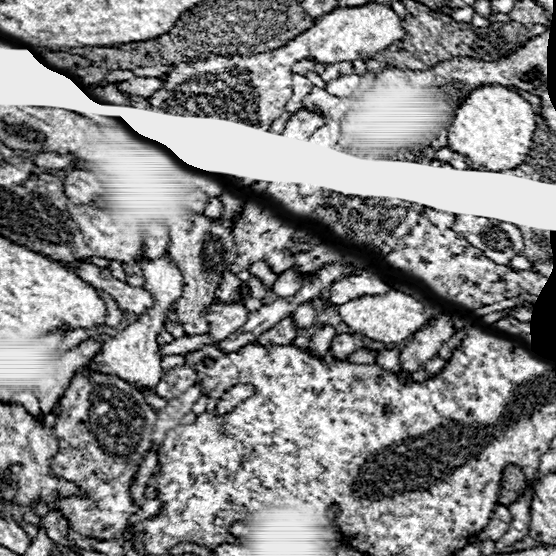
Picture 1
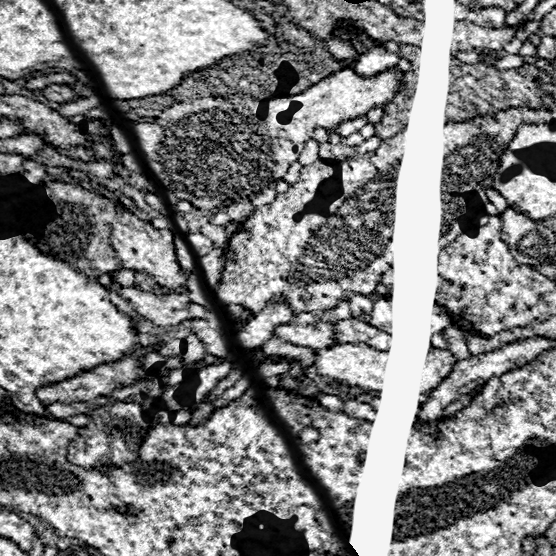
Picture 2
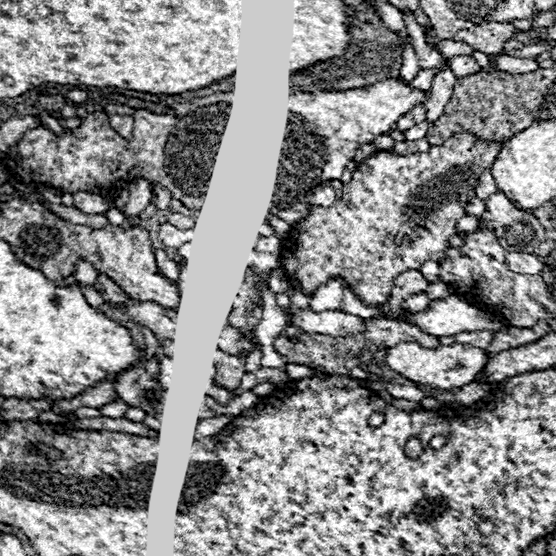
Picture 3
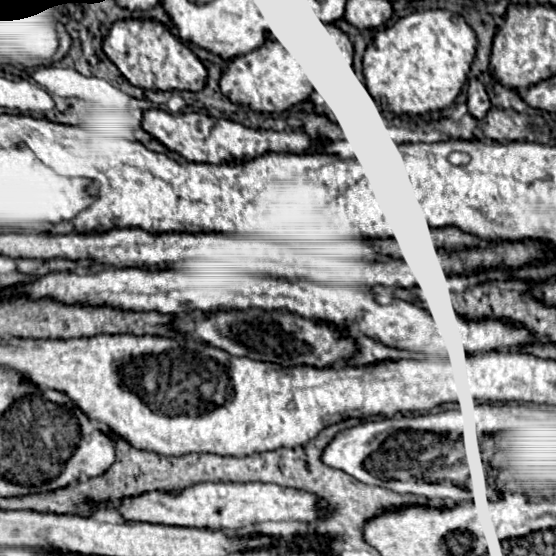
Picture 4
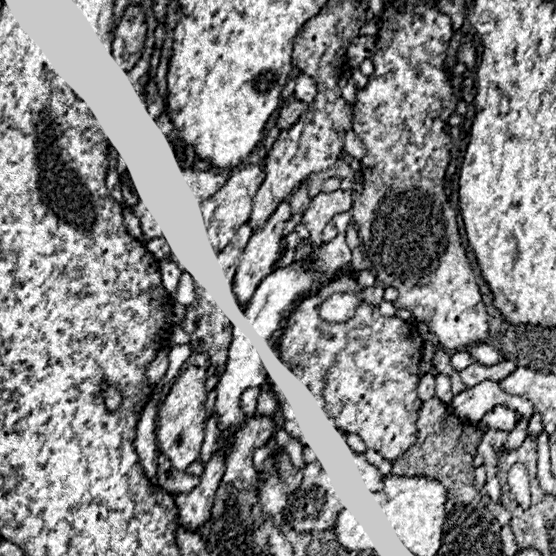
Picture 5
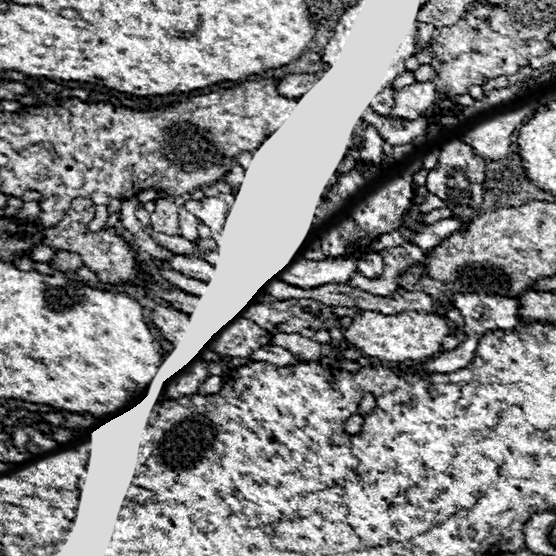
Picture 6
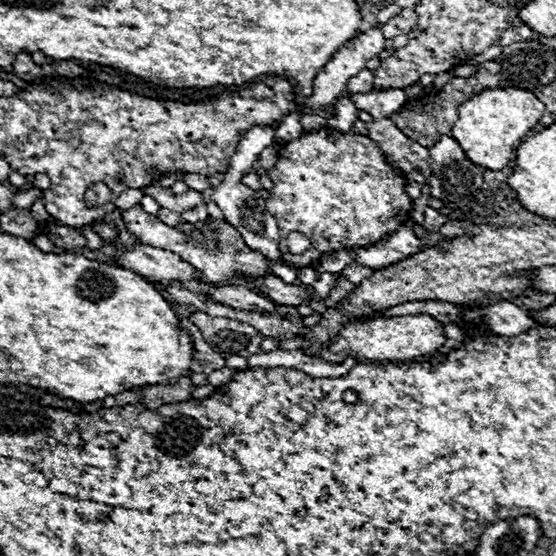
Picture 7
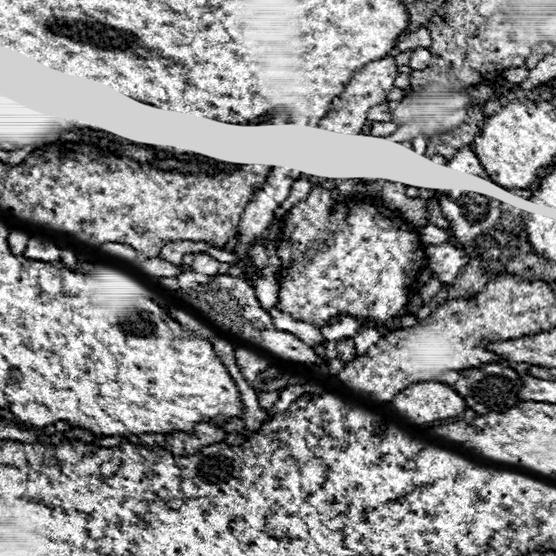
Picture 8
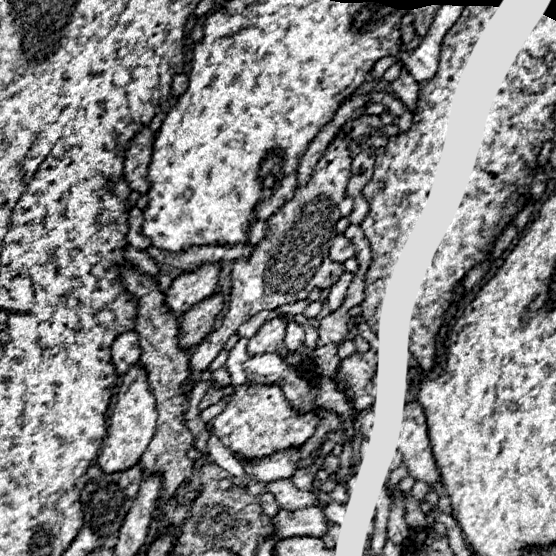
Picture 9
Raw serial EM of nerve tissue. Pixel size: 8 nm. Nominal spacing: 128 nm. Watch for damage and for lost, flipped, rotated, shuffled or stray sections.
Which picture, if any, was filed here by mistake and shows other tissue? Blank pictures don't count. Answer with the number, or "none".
4

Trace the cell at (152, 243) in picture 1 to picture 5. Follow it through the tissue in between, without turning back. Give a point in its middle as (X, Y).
(299, 201)

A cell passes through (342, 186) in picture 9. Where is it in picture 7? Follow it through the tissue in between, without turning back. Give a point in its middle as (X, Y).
(216, 249)

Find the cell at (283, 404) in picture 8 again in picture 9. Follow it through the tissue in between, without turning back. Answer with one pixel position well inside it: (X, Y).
(139, 258)

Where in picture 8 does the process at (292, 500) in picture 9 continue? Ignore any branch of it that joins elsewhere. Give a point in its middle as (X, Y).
(430, 235)

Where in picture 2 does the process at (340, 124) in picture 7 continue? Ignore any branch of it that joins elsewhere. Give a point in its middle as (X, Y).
(377, 60)

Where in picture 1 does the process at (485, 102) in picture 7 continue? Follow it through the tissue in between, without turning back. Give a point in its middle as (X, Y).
(494, 129)

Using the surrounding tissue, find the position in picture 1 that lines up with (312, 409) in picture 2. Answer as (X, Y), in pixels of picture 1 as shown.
(339, 366)

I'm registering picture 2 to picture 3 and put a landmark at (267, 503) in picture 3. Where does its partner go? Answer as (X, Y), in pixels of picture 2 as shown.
(245, 491)

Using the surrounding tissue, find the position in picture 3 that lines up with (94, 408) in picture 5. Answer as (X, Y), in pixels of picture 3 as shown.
(424, 455)

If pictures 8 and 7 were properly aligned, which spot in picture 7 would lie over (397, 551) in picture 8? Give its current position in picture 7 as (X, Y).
(365, 517)

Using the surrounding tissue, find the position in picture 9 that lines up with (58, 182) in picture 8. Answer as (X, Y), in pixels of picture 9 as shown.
(496, 175)

